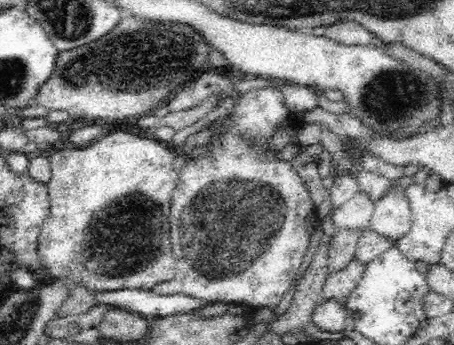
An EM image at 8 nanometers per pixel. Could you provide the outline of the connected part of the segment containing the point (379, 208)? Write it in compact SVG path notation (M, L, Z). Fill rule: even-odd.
M413 177L397 179L397 189L391 189L385 197L375 203L375 213L371 217L371 231L383 235L385 239L399 241L403 239L413 227L413 213L411 205L401 187L413 185Z

